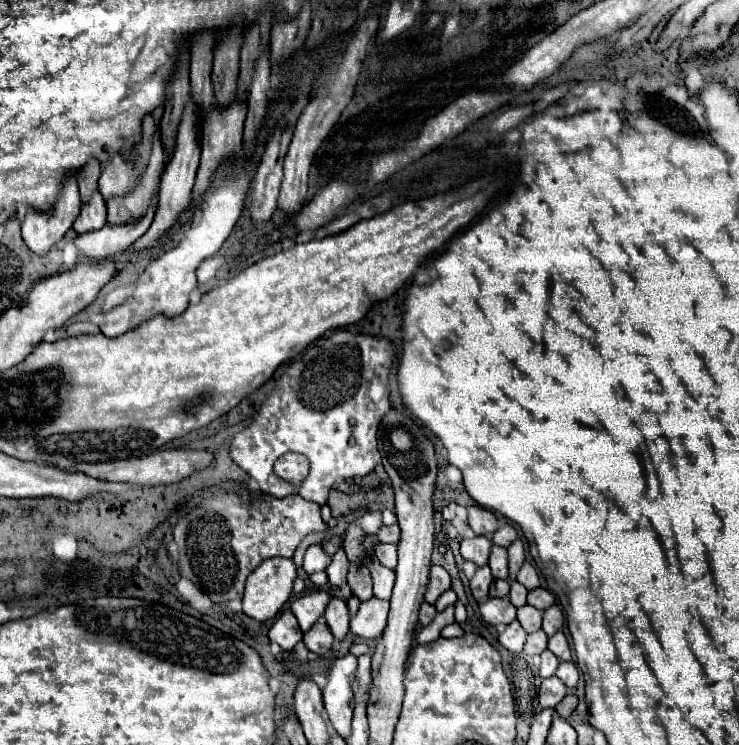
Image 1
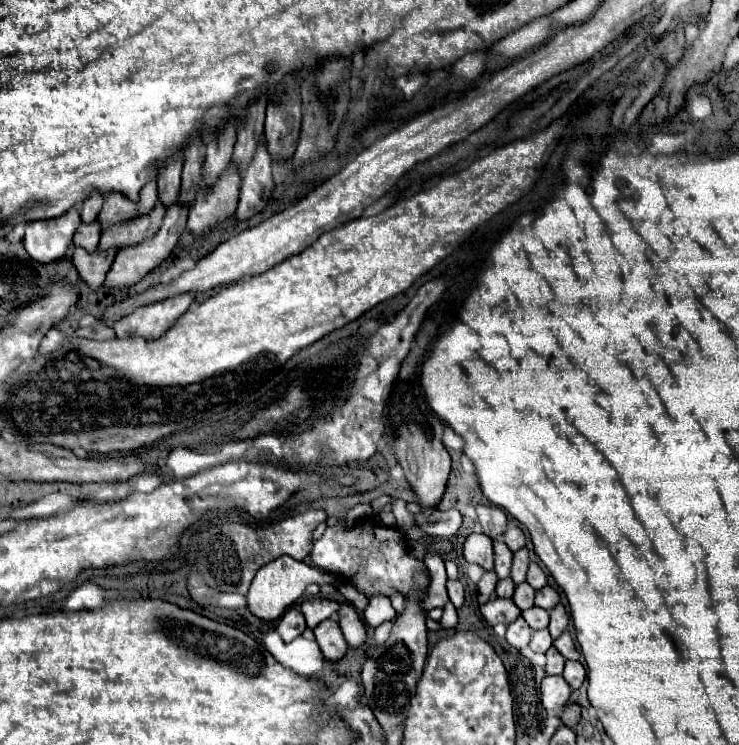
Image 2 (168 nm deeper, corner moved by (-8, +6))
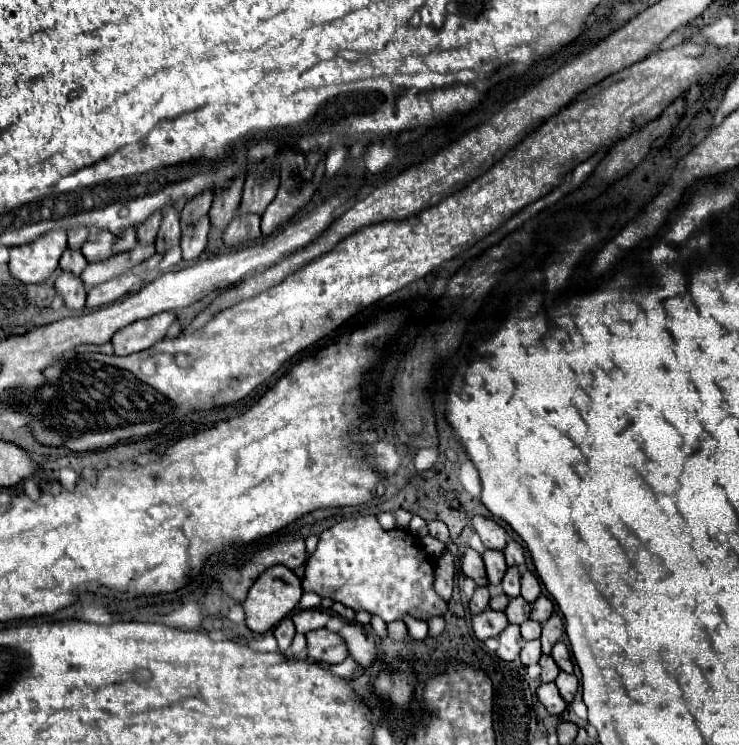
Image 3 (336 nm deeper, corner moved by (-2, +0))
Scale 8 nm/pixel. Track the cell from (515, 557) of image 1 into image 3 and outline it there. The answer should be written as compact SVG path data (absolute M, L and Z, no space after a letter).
M509 567L507 569L507 573L505 573L505 577L503 577L503 591L505 591L505 595L507 597L517 597L519 595L519 589L521 589L521 583L519 583L519 579L521 579L521 575L519 575L519 569L517 567Z

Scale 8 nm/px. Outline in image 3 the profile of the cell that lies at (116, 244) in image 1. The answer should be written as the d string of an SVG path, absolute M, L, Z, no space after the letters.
M61 273L57 279L55 279L55 291L63 297L63 303L69 307L69 309L75 309L75 311L81 311L85 309L85 287L81 283L79 277L75 275L69 275L69 273Z

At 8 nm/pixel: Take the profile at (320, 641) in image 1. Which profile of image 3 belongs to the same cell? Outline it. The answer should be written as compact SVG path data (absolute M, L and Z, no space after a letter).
M317 629L311 631L307 637L307 653L309 659L323 663L323 665L333 665L333 663L341 663L347 659L349 651L345 647L345 641L329 631L329 629Z

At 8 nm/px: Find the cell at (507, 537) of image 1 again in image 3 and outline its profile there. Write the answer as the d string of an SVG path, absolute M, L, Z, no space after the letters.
M509 541L507 547L503 549L505 553L505 559L507 559L507 565L525 565L525 553L523 553L523 547L517 543L517 541Z

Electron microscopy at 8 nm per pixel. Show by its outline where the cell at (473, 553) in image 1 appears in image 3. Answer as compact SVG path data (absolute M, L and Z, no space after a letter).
M467 549L463 559L461 559L461 571L471 577L479 587L487 585L487 573L485 573L485 565L483 565L483 559L477 551L473 549Z

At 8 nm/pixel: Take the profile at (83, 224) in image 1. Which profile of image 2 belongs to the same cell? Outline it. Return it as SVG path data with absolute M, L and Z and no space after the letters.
M91 221L91 223L81 223L79 229L75 231L75 237L73 237L73 243L79 245L79 247L85 247L87 251L95 251L99 245L99 237L101 237L101 227L99 227L99 221Z

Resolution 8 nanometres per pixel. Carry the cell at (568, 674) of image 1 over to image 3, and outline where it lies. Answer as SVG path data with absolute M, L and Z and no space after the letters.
M561 671L555 683L557 683L557 687L559 687L561 697L563 697L567 703L571 703L573 697L575 697L575 693L577 693L577 687L579 687L577 677L575 677L575 675L569 675L569 673L565 673L565 671Z

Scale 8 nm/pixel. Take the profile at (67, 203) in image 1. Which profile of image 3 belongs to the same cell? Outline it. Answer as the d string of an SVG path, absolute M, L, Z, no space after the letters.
M51 231L51 233L43 235L43 237L39 237L31 245L11 247L9 249L9 273L11 273L11 277L19 279L25 285L43 283L57 269L59 259L61 259L61 253L65 251L65 247L67 247L67 233L65 231Z

